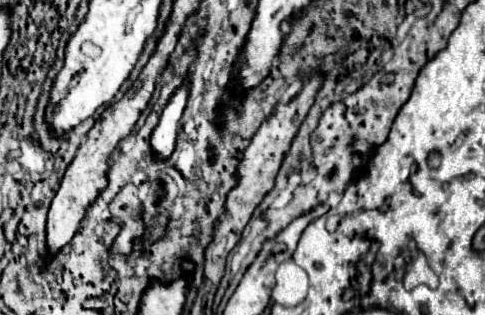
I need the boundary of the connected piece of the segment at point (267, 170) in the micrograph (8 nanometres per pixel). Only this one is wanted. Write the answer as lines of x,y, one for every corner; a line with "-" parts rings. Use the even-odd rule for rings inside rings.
313,77
309,79
301,93
291,99
287,105
279,105
277,109
277,115
273,115
267,123
263,123
259,127
259,131
253,135
251,139
251,145
245,149
243,153
243,159
239,161
239,167
237,167
237,185
227,193
227,203
225,203
225,213
219,217
217,225
215,225
215,241
207,245
205,249
205,275
203,275
203,285
217,285
223,271
225,271
225,259
227,259
227,253
229,249
233,249
241,237
241,231
243,227
249,223
251,215
253,215
253,209
261,203
261,199
265,197
265,193
269,193
275,185
275,175
281,167
281,161
291,145
291,139
295,137
299,125
303,123
309,107
313,105
315,101
315,95
317,95
317,89
321,87
321,77

